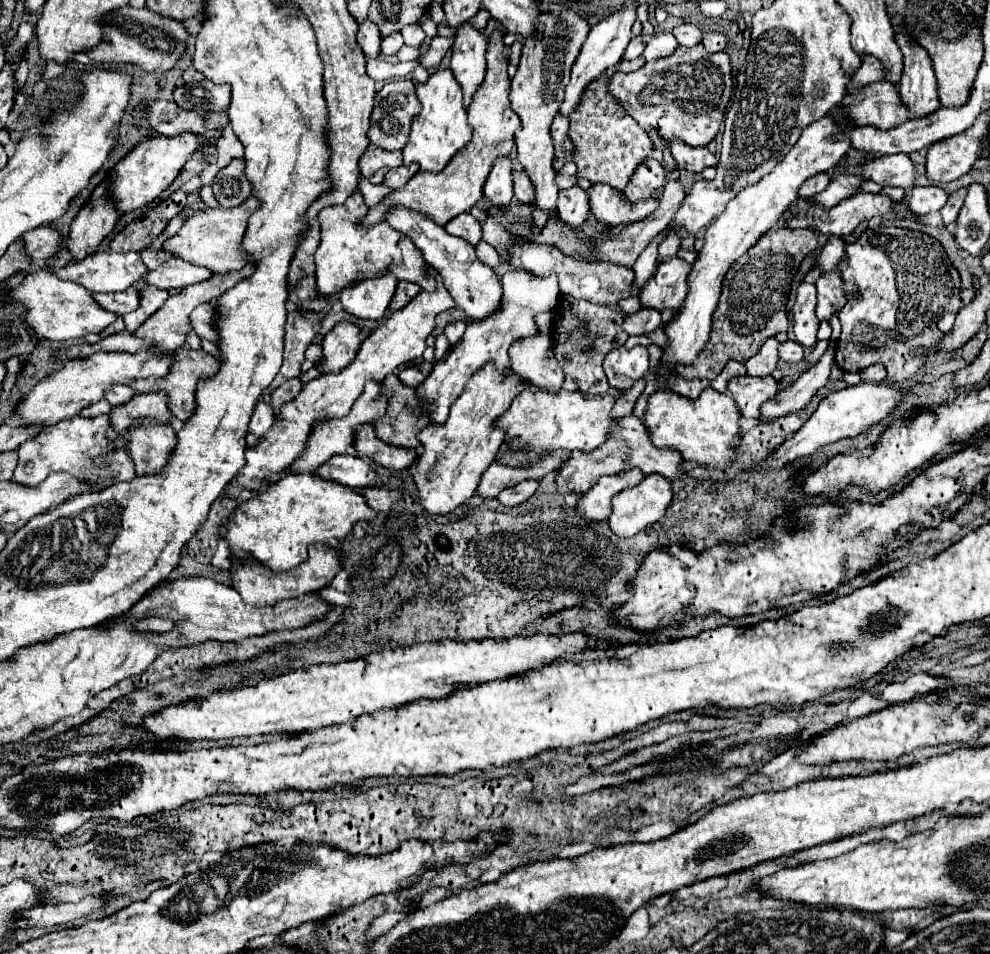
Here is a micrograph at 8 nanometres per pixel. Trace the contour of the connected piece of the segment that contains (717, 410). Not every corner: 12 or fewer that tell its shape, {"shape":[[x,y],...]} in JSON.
{"shape":[[657,390],[643,424],[653,446],[725,470],[739,410],[727,392]]}

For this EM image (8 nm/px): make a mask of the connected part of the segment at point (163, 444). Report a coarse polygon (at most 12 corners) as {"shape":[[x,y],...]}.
{"shape":[[135,424],[127,454],[139,476],[157,474],[177,442],[169,424]]}

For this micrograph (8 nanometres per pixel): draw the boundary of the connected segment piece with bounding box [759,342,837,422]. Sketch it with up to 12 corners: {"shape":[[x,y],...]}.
{"shape":[[835,346],[761,406],[759,422],[799,412],[827,384]]}

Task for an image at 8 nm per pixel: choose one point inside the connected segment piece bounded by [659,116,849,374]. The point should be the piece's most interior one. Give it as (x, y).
(756, 209)

